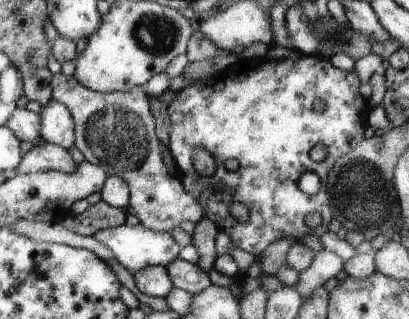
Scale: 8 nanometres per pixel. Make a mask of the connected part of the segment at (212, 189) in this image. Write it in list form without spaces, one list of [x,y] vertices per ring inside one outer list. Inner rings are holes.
[[[302,54],[300,59],[240,59],[226,69],[218,71],[218,73],[212,74],[200,82],[195,82],[191,87],[186,87],[186,89],[178,92],[176,97],[172,99],[168,105],[168,115],[170,119],[168,149],[178,170],[180,183],[184,185],[184,189],[186,189],[188,195],[192,193],[192,197],[198,198],[198,203],[204,207],[204,209],[202,209],[202,211],[204,211],[204,218],[210,219],[210,221],[218,227],[219,231],[225,232],[232,240],[235,248],[240,248],[254,256],[260,256],[270,246],[270,243],[279,241],[284,237],[294,237],[295,241],[299,241],[300,237],[304,237],[304,235],[320,237],[328,230],[328,223],[330,223],[330,219],[332,219],[332,217],[330,217],[330,207],[328,207],[328,197],[330,196],[329,189],[327,188],[328,176],[331,175],[332,169],[335,168],[336,161],[346,153],[351,152],[356,144],[360,144],[360,141],[364,139],[366,125],[369,125],[368,121],[366,121],[368,107],[366,107],[364,97],[358,93],[358,87],[360,87],[360,79],[358,79],[358,75],[356,75],[355,72],[350,73],[350,71],[344,71],[344,69],[334,67],[328,57],[315,54],[312,56]],[[316,100],[321,100],[324,103],[322,112],[316,112],[314,110],[314,102]],[[316,145],[322,145],[327,152],[326,158],[322,161],[314,161],[310,157],[310,152]],[[196,147],[209,151],[213,156],[216,161],[214,175],[203,177],[195,170],[193,165],[193,152]],[[229,159],[238,161],[238,168],[235,171],[227,169],[226,161]],[[306,171],[316,173],[316,175],[322,179],[323,189],[321,193],[308,196],[300,190],[300,187],[298,187],[298,179],[300,179],[300,175],[306,173]],[[233,203],[241,203],[248,208],[249,220],[247,222],[237,222],[237,219],[231,215],[229,208]],[[310,213],[320,213],[320,215],[322,215],[322,224],[320,226],[312,228],[306,225],[305,219]]]

